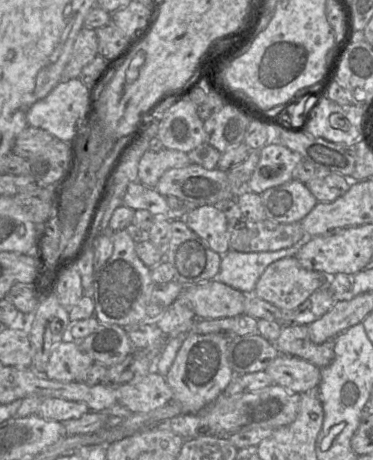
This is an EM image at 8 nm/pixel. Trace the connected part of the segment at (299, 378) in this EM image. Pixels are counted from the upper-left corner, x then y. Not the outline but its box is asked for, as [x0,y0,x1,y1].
[265,355,321,395]

